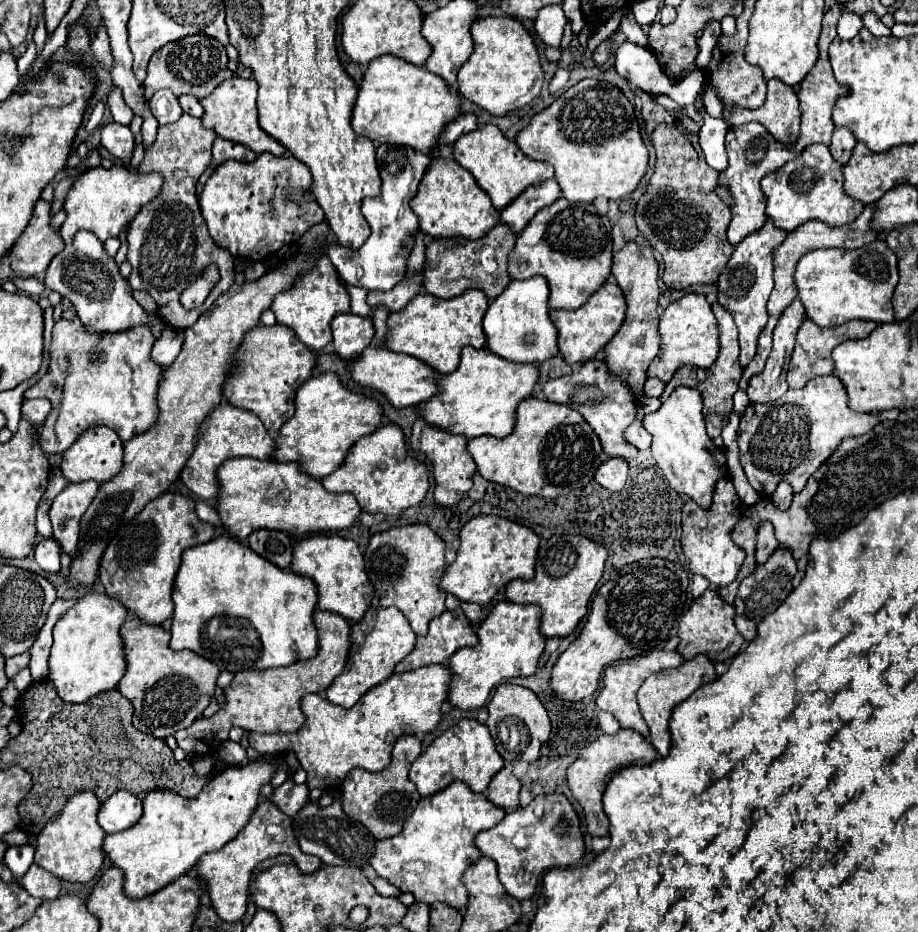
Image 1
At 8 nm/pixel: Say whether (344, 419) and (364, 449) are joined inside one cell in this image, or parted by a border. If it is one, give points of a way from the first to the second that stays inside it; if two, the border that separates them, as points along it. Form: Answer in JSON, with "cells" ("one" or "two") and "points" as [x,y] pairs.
{"cells":"two","points":[[333,473],[342,466],[343,462],[346,462],[347,454],[351,452],[351,448],[354,448],[360,439],[370,436],[380,427]]}

